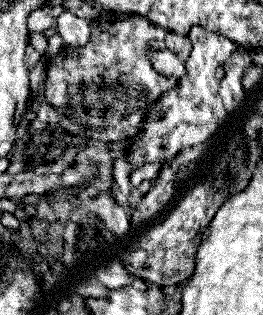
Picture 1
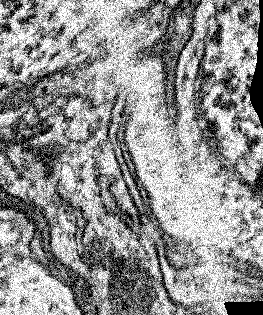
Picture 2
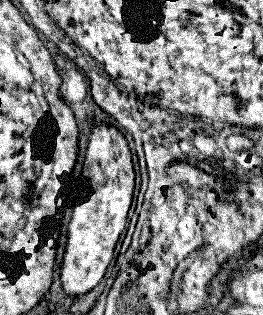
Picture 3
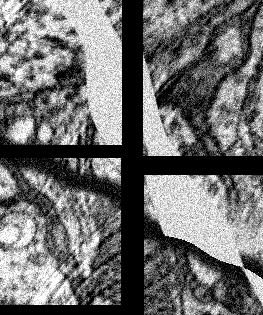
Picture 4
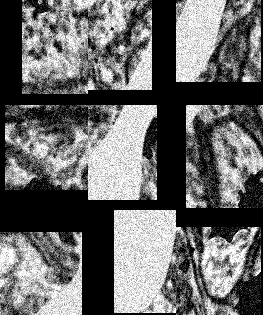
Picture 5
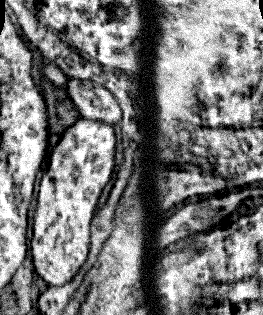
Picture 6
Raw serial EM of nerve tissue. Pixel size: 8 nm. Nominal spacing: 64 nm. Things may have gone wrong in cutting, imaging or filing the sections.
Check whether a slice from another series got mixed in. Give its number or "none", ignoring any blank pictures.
1

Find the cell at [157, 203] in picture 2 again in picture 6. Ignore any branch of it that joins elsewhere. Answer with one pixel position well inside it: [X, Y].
[67, 195]

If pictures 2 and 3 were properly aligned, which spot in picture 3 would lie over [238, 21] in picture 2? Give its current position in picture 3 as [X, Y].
[11, 81]

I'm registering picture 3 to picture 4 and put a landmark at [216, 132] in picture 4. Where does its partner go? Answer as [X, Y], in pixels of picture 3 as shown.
[68, 161]

